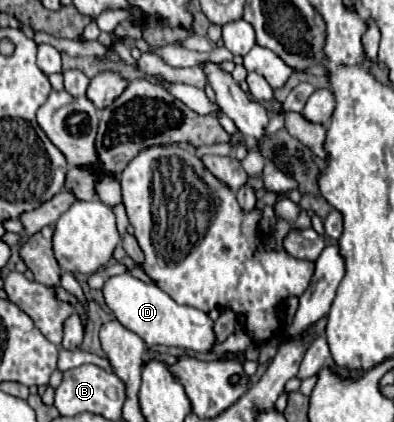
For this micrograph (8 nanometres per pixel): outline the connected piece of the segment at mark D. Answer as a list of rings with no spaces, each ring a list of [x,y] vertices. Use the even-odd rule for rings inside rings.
[[[121,274],[121,276],[109,278],[103,286],[103,296],[105,296],[107,306],[113,310],[115,318],[125,328],[129,328],[131,332],[141,336],[145,340],[145,344],[149,344],[149,346],[165,344],[165,346],[175,346],[175,348],[185,348],[185,350],[205,354],[205,352],[211,352],[217,342],[215,332],[213,332],[213,320],[205,312],[177,304],[159,286],[145,284],[137,278],[133,278],[131,274]]]

